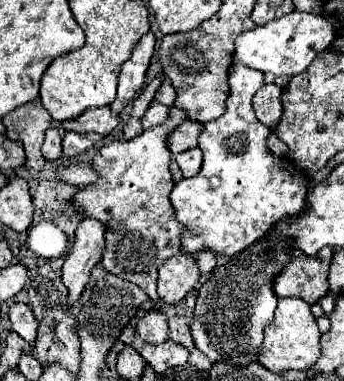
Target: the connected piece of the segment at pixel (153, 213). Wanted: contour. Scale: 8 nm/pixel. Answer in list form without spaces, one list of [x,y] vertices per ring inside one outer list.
[[[170,107],[170,115],[162,125],[156,125],[130,141],[112,141],[104,145],[92,159],[100,179],[72,197],[86,217],[96,217],[108,223],[102,267],[126,281],[136,283],[152,301],[158,299],[158,267],[168,257],[180,253],[180,235],[184,231],[184,227],[174,219],[174,209],[168,197],[174,181],[170,173],[172,153],[166,145],[166,137],[184,119],[188,119],[186,111]]]

